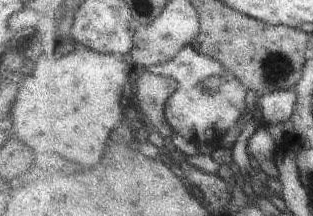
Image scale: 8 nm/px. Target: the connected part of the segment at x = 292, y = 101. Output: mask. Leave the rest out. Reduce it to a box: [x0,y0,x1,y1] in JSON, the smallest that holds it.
[260,90,297,127]

